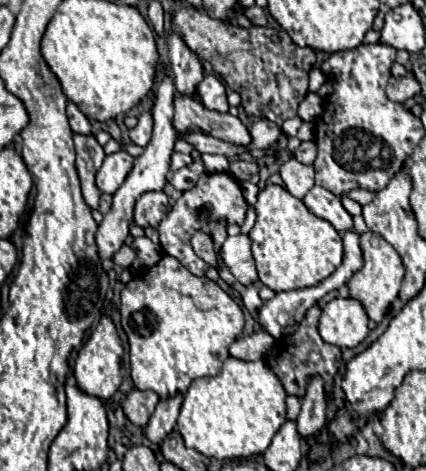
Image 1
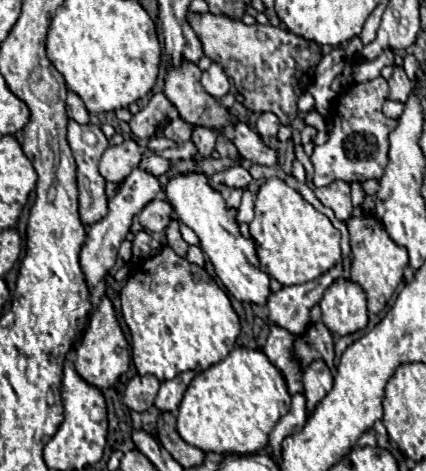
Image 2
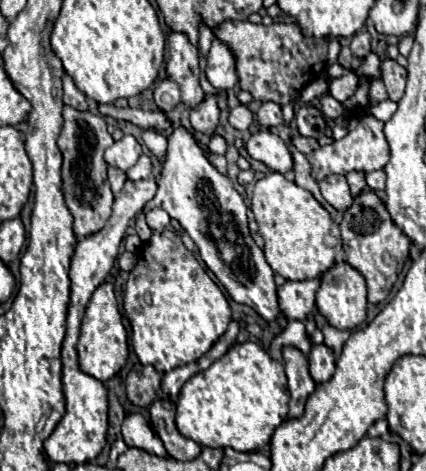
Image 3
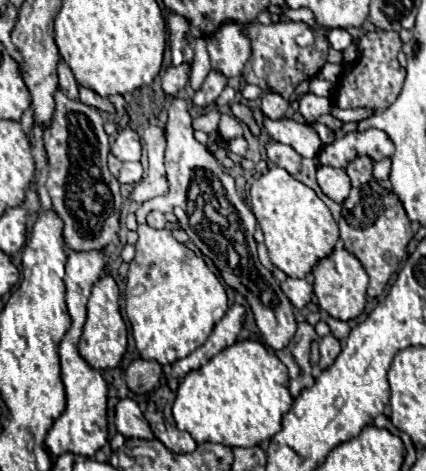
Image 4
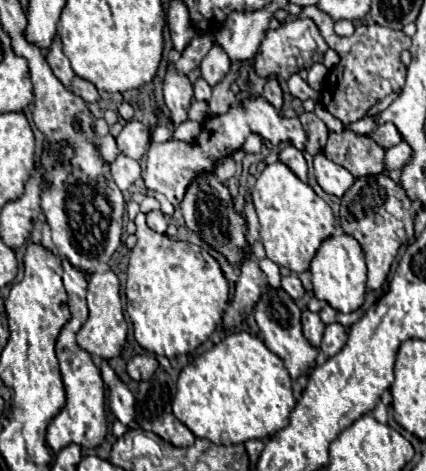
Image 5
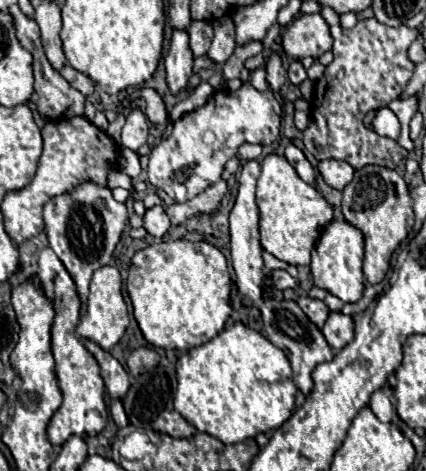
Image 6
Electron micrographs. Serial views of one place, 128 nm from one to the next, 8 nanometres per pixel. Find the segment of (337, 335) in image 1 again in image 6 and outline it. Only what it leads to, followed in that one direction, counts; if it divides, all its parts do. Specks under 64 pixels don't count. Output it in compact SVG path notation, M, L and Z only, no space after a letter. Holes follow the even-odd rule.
M332 220L320 240L312 250L312 278L318 288L324 288L338 296L342 302L358 302L364 290L364 274L362 274L362 258L364 258L364 238L362 232L348 224L346 220Z

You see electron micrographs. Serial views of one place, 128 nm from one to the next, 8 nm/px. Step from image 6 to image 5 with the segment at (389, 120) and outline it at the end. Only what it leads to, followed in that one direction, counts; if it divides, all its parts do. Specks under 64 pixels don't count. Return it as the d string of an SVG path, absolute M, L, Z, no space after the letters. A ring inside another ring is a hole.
M384 122L384 124L378 126L370 136L372 136L380 146L384 146L384 148L392 148L392 146L396 146L396 144L402 140L398 128L396 128L392 122Z

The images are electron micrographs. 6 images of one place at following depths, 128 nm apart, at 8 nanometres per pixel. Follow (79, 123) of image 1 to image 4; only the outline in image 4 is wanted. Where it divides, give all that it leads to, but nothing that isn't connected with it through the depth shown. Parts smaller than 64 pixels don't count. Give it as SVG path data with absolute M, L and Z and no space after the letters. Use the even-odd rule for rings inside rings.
M64 60L58 62L58 82L60 82L60 90L72 98L72 100L78 100L78 82L72 74L72 70L68 68L68 64Z

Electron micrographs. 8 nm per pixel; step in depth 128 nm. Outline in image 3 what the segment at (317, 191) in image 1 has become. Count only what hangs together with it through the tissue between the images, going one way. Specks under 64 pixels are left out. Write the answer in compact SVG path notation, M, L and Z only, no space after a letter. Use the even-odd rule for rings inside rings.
M340 174L326 176L320 182L320 190L322 190L322 196L326 198L326 202L330 202L340 212L344 212L344 208L348 208L348 204L352 204L352 194L350 194L348 182Z

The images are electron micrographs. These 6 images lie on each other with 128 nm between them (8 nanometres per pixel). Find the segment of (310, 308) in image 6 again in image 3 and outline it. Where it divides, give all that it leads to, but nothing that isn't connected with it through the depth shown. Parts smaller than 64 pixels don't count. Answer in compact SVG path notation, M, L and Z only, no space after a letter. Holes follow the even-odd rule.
M284 346L282 348L282 360L284 360L284 370L288 376L288 390L290 390L290 412L288 418L300 416L304 412L304 404L308 396L314 392L316 384L308 372L308 356L302 354L294 346Z

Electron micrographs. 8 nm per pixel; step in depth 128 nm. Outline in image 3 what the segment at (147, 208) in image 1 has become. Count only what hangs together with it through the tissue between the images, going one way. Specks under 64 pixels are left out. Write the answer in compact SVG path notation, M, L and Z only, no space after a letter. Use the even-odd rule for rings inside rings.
M154 208L154 210L150 210L148 214L146 214L146 222L148 222L148 226L152 228L152 230L164 230L168 224L170 224L170 216L164 212L164 210L160 210L160 208Z

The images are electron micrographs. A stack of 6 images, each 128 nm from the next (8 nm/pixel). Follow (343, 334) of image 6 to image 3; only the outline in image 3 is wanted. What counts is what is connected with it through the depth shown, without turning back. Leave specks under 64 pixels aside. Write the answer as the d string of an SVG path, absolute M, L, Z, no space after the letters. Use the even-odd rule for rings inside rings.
M326 344L312 346L312 350L310 350L310 372L312 372L312 378L316 380L316 384L330 380L330 376L334 372L334 364L336 364L336 356L334 356L332 348L328 348Z

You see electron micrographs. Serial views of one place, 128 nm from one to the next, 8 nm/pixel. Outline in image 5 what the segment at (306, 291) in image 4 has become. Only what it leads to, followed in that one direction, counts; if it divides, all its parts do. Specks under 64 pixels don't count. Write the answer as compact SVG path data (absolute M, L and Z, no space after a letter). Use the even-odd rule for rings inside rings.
M290 274L290 276L284 276L282 278L282 288L294 298L294 300L298 300L302 294L304 294L304 288L302 288L302 282L298 280L298 276L296 274Z

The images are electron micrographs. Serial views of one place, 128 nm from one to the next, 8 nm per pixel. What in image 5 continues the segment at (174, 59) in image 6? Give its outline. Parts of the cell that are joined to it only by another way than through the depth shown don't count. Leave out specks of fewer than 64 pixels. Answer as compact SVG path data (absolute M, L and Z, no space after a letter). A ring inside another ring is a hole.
M172 48L168 54L168 68L166 68L166 76L164 76L164 100L172 112L174 124L180 124L186 120L186 112L188 112L190 100L192 100L192 84L190 84L188 76L180 74L174 66L178 58L180 58L180 52Z

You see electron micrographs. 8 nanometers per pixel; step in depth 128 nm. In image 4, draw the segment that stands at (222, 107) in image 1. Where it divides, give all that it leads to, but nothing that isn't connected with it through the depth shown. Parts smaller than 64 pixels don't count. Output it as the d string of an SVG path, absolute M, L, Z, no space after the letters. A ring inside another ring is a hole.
M240 22L222 24L212 36L206 38L212 68L224 72L224 76L240 76L246 60L252 54L250 38L242 32Z

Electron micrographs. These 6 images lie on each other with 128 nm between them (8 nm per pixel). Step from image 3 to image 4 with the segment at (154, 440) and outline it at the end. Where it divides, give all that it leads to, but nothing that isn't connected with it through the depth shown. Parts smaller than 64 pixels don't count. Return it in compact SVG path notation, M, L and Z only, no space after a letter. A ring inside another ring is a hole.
M124 398L116 404L116 428L126 438L144 438L152 440L154 434L148 428L138 404L132 398Z

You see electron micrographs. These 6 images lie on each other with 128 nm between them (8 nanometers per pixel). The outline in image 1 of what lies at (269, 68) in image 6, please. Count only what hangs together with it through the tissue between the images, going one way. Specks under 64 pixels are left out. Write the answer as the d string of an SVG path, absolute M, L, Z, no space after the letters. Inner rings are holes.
M258 120L252 128L250 128L250 134L252 134L252 146L254 148L260 148L260 150L266 150L268 146L272 146L274 142L278 142L278 136L280 136L280 128L270 122L270 120Z

